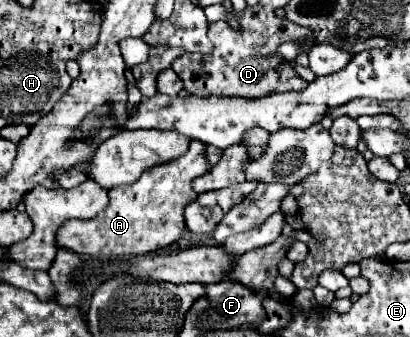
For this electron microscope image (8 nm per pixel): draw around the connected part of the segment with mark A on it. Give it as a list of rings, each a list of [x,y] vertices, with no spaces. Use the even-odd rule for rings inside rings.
[[[192,140],[189,150],[175,160],[159,164],[145,170],[133,184],[123,184],[109,190],[109,206],[93,220],[71,220],[63,224],[57,232],[57,244],[69,248],[77,254],[87,254],[91,258],[123,258],[123,256],[143,256],[159,248],[171,246],[181,240],[185,230],[185,206],[197,198],[191,188],[191,180],[203,176],[211,170],[207,160],[207,144]]]

